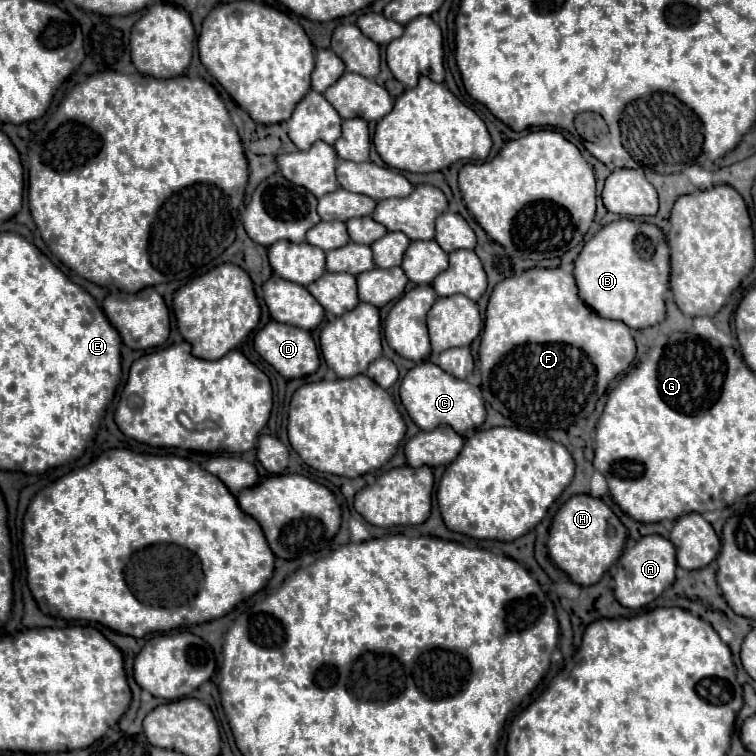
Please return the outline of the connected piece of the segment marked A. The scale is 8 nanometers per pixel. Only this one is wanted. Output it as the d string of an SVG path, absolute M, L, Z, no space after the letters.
M650 534L640 538L632 548L628 548L620 560L618 570L614 576L614 594L622 606L628 608L642 608L656 600L672 582L676 574L676 548L670 544L668 538L660 534Z

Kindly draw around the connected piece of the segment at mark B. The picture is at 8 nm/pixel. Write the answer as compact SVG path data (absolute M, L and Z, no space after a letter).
M634 220L606 224L584 244L574 266L580 300L598 316L620 320L634 330L656 326L666 318L664 294L670 284L670 250L658 226Z

